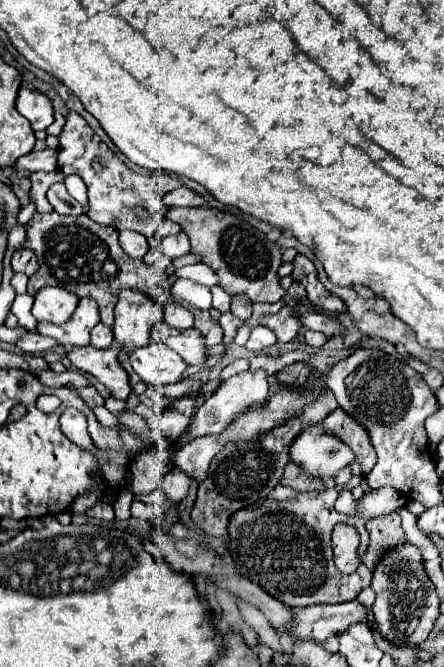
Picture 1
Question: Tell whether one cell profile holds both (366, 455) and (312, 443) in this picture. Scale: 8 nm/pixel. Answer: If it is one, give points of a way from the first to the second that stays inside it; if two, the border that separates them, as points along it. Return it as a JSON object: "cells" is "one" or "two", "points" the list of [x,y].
{"cells":"two","points":[[322,423],[322,431],[338,436],[344,445],[349,446],[353,450],[356,460]]}

